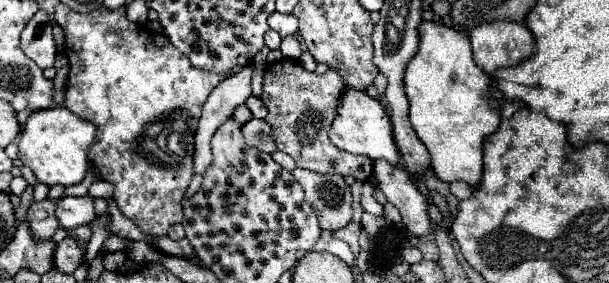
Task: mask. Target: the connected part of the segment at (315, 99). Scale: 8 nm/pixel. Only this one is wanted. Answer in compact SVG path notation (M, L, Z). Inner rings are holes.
M284 58L264 70L264 90L260 100L268 108L266 122L272 126L272 136L278 150L292 156L298 168L306 168L318 174L330 172L352 176L366 182L372 176L372 160L368 160L368 156L354 156L344 152L336 148L328 138L328 130L336 118L344 88L344 78L340 72L336 72L336 68L330 68L324 74L316 74L304 70L298 60Z

